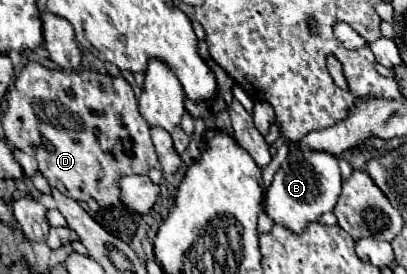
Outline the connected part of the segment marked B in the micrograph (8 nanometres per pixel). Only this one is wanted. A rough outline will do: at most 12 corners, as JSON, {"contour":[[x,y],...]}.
{"contour":[[295,151],[267,187],[265,213],[303,233],[333,211],[339,161]]}

